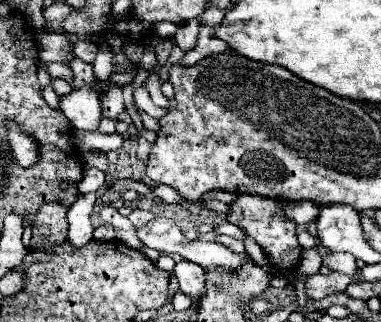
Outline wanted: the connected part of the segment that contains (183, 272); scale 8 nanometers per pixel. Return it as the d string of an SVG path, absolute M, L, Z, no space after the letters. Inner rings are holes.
M180 261L174 267L174 275L180 281L180 291L194 299L196 305L200 305L204 297L204 269L190 261Z

